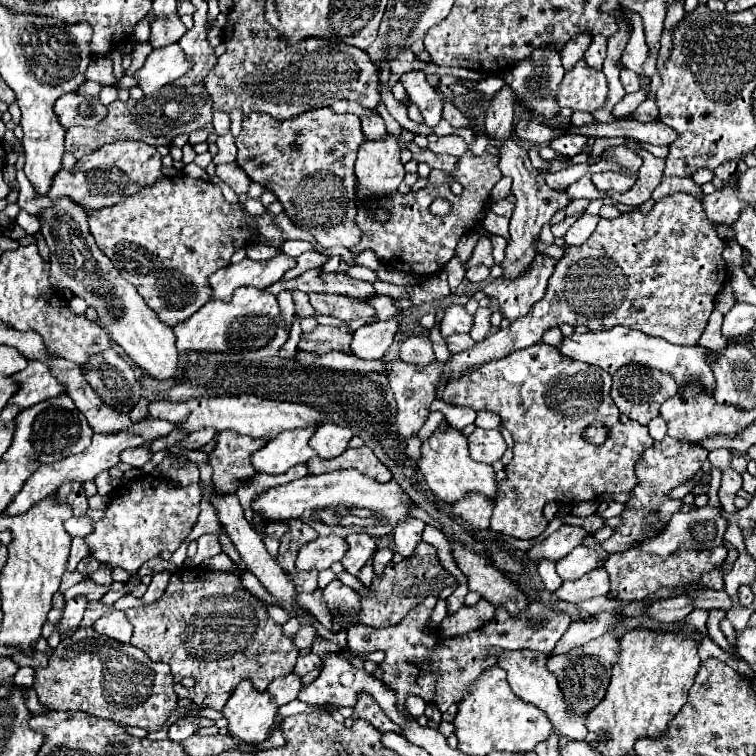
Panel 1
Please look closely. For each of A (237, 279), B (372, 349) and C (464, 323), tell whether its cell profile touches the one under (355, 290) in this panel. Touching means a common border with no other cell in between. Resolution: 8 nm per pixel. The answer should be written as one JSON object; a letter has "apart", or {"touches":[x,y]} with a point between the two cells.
{"A":{"touches":[272,283]},"B":"apart","C":"apart"}

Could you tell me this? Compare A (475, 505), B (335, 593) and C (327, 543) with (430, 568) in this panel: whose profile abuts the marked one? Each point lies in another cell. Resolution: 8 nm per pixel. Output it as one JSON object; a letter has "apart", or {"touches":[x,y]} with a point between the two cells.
{"A":"apart","B":{"touches":[360,608]},"C":"apart"}

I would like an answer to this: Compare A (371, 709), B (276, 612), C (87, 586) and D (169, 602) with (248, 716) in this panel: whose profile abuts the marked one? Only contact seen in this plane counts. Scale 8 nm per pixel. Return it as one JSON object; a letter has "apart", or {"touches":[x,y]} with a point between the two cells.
{"A":"apart","B":"apart","C":"apart","D":{"touches":[237,685]}}

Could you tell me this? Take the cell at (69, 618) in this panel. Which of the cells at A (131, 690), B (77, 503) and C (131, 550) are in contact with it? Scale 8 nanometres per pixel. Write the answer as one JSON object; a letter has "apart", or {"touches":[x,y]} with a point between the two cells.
{"A":{"touches":[72,632]},"B":"apart","C":"apart"}

